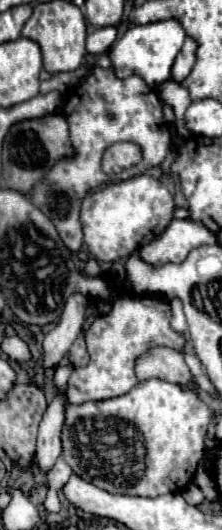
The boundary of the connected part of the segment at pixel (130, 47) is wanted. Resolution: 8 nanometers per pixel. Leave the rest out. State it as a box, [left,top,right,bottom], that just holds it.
[109,20,185,88]

